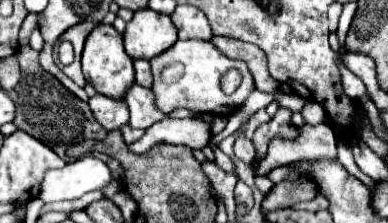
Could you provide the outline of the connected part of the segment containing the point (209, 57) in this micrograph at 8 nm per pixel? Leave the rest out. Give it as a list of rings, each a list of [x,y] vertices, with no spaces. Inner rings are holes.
[[[178,40],[170,50],[164,54],[158,54],[150,60],[152,66],[152,94],[154,94],[154,104],[158,110],[164,114],[176,110],[176,108],[192,108],[196,112],[204,114],[224,114],[230,116],[236,112],[244,100],[254,92],[254,80],[248,70],[248,66],[240,60],[230,60],[212,42],[204,40]],[[236,68],[242,74],[242,84],[232,96],[226,96],[220,88],[220,78],[224,72]]]

